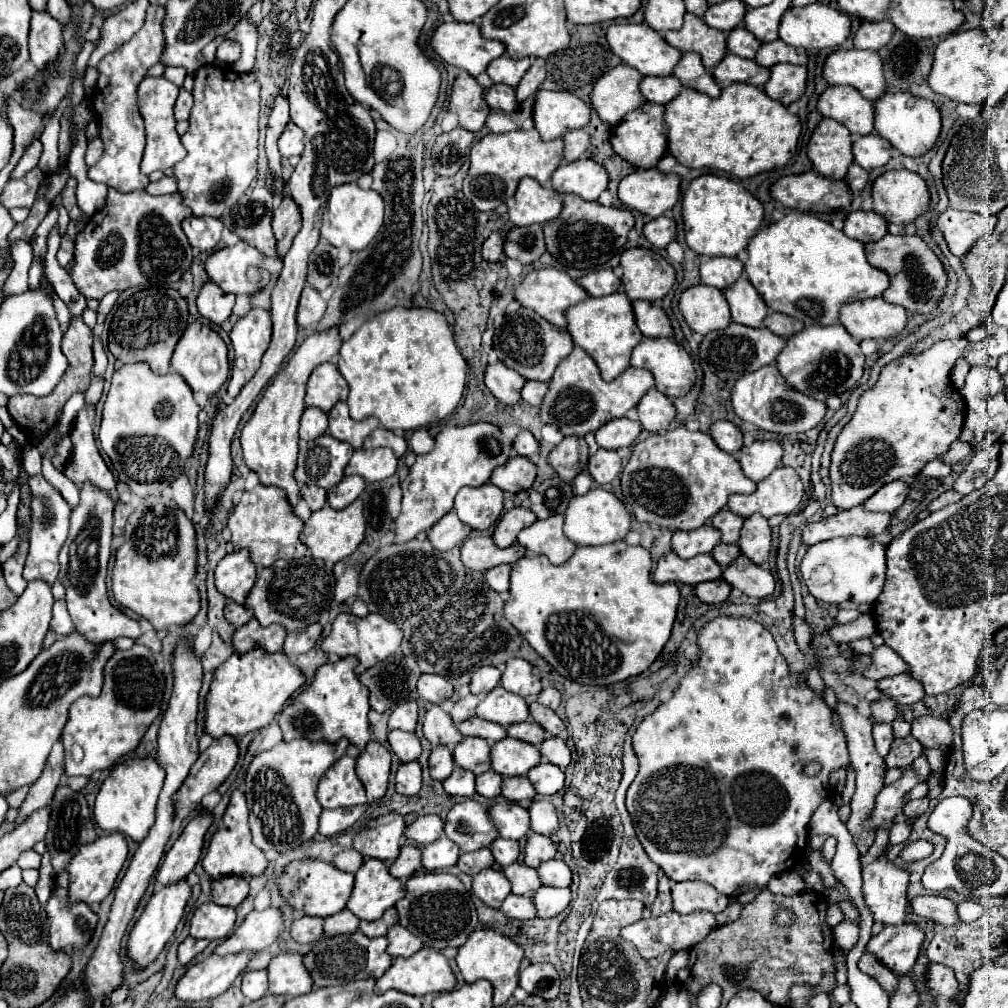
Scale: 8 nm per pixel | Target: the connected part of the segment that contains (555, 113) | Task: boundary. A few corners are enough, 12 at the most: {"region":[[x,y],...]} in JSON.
{"region":[[538,91],[532,119],[544,141],[588,125],[590,107],[566,91]]}

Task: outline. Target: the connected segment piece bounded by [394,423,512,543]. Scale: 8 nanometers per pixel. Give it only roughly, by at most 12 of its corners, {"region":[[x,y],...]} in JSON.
{"region":[[492,423],[444,427],[400,483],[394,543],[446,515],[512,455]]}

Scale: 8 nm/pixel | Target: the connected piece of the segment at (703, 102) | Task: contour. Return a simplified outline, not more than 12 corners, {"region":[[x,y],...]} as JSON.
{"region":[[760,87],[666,105],[678,163],[740,179],[784,167],[798,115]]}

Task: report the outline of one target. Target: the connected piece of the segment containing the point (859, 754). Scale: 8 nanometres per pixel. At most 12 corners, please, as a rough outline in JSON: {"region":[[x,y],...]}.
{"region":[[836,701],[856,769],[852,815],[860,833],[884,787],[884,759],[872,739],[872,721]]}

